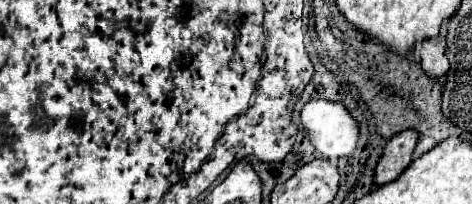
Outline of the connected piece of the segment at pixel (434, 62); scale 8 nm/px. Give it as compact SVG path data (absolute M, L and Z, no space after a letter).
M448 22L442 24L440 28L440 34L438 38L430 38L422 44L422 50L420 50L420 66L422 70L426 72L426 76L438 80L438 82L444 82L446 80L446 74L448 74L448 58L444 56L444 50L446 50L446 26Z

